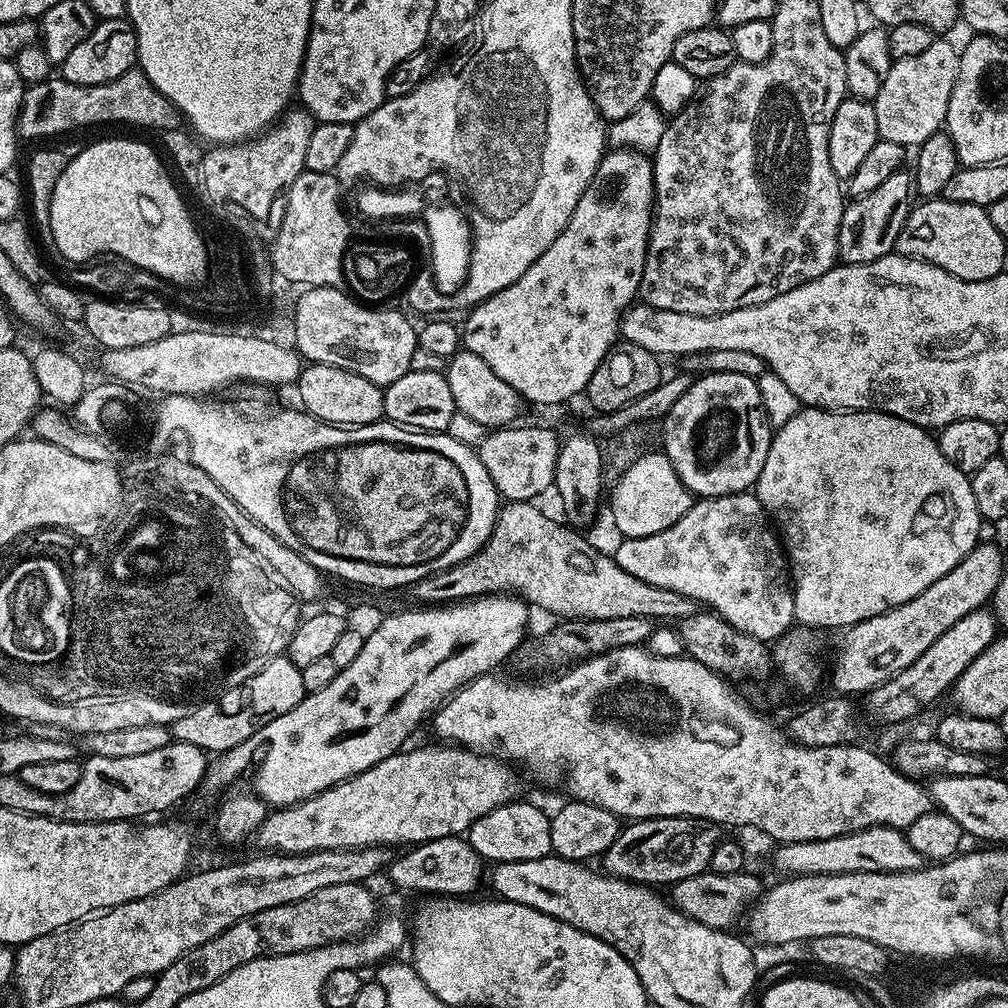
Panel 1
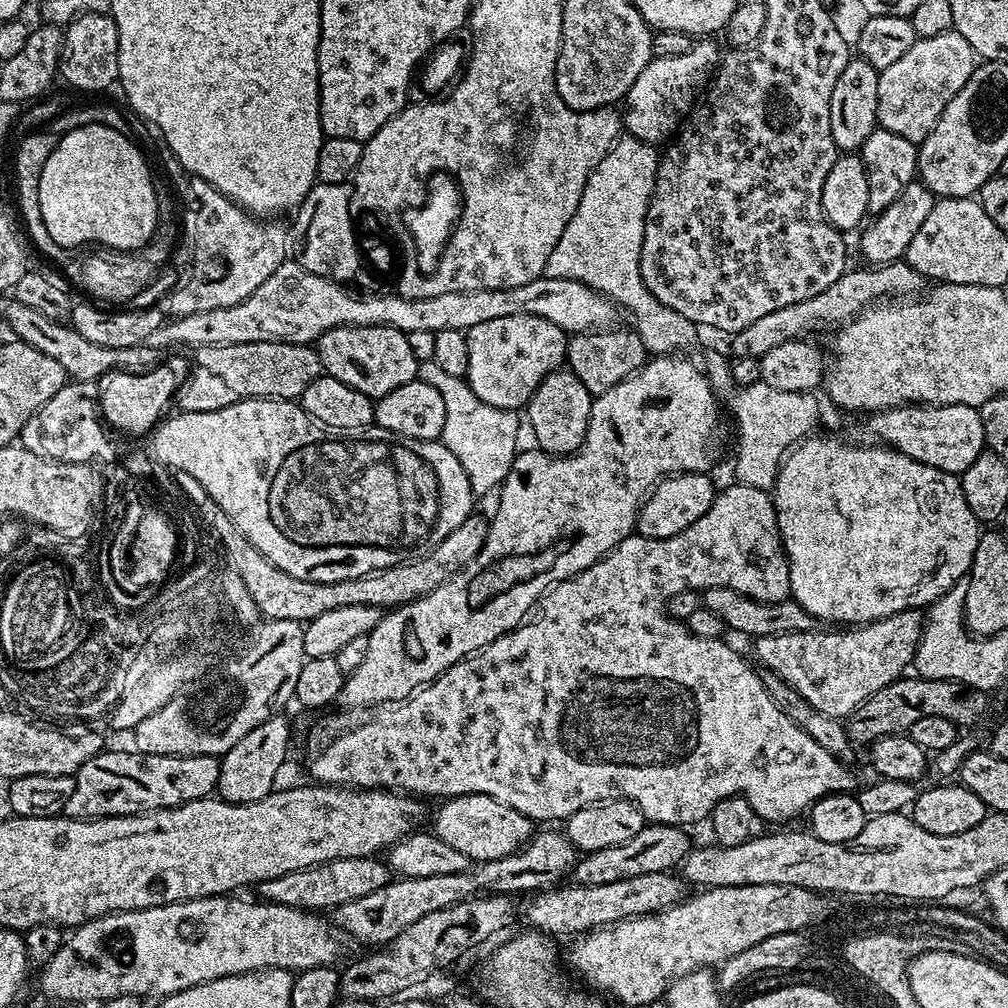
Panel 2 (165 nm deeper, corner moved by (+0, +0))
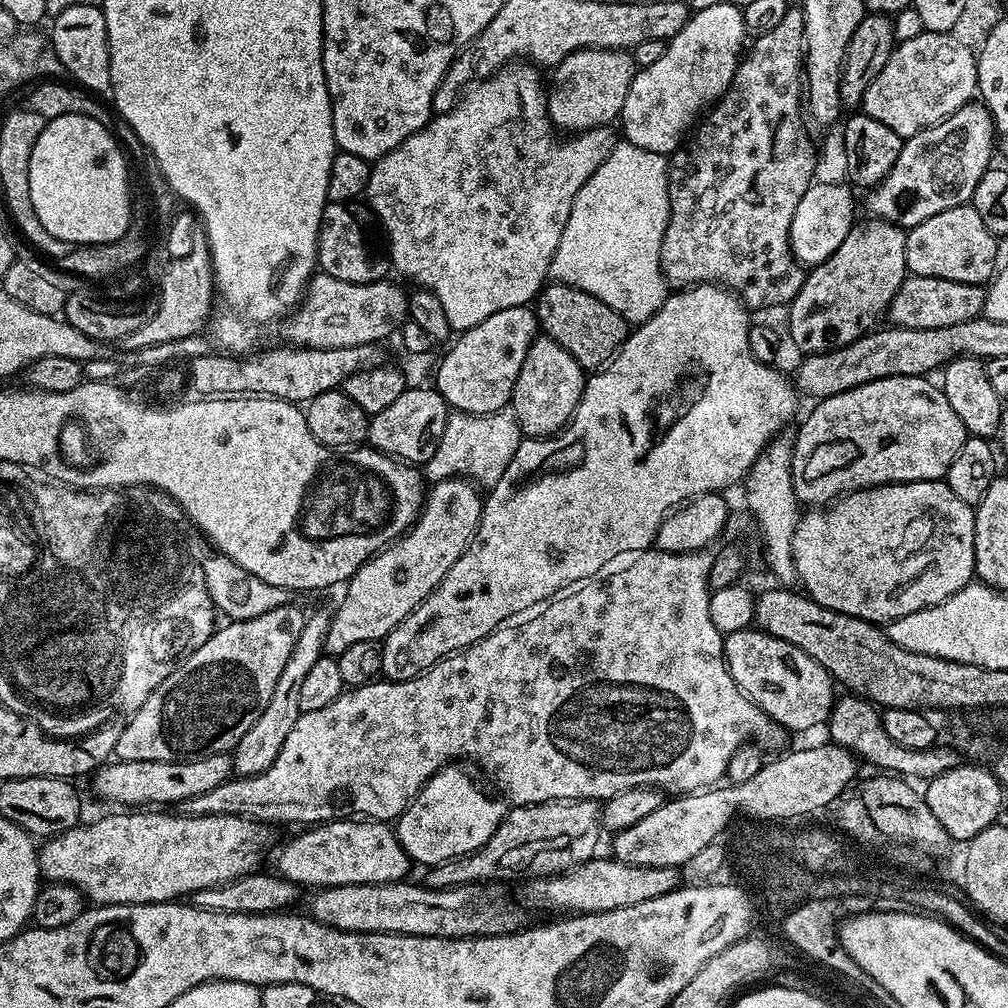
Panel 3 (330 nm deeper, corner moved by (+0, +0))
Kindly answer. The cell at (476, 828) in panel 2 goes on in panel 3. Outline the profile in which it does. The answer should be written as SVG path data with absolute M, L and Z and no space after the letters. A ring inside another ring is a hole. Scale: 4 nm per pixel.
M449 763L447 768L440 768L429 780L422 786L420 793L408 803L408 808L395 821L394 831L402 850L406 850L409 861L425 866L441 864L450 858L458 858L462 854L470 854L478 850L492 837L494 830L504 821L506 804L503 799L495 795L487 796L482 789L476 785L476 780L467 772L467 767L459 763Z

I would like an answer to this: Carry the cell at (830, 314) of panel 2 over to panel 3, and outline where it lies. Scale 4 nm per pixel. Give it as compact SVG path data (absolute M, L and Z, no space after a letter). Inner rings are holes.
M909 275L889 304L888 318L895 327L908 329L936 329L964 323L977 319L983 313L986 292L983 285Z

